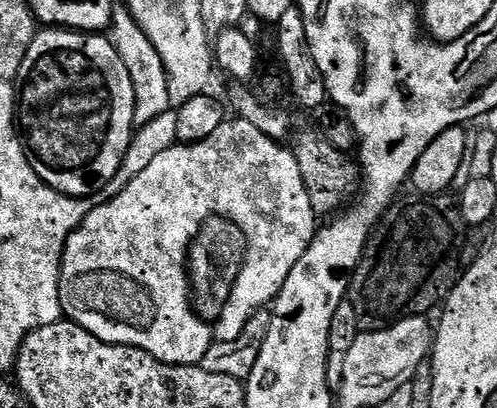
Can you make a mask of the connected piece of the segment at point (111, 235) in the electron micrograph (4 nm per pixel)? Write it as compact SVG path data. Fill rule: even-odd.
M240 118L226 119L225 123L211 134L211 138L203 138L194 144L182 144L180 142L173 147L163 150L163 154L158 154L151 166L139 174L139 178L132 180L121 192L116 193L106 204L98 203L89 212L76 230L67 238L63 258L61 259L61 277L59 278L59 298L61 299L61 311L64 319L72 320L73 323L83 326L95 338L99 338L108 344L126 344L132 348L143 350L151 354L159 362L164 364L187 364L190 366L200 365L201 359L207 354L207 350L219 341L235 341L245 334L247 322L256 312L262 311L266 306L272 305L276 300L283 282L287 282L287 274L295 270L295 262L303 258L303 254L309 249L310 242L313 241L319 227L319 217L317 211L311 206L311 194L303 182L303 174L299 170L299 162L293 157L292 151L284 143L267 138L251 122ZM214 220L225 220L225 224L235 222L239 230L247 238L247 250L244 256L243 270L239 278L235 279L229 286L229 296L225 299L225 306L217 316L205 316L201 308L197 308L197 288L193 288L193 248L197 248L199 231L209 228Z

